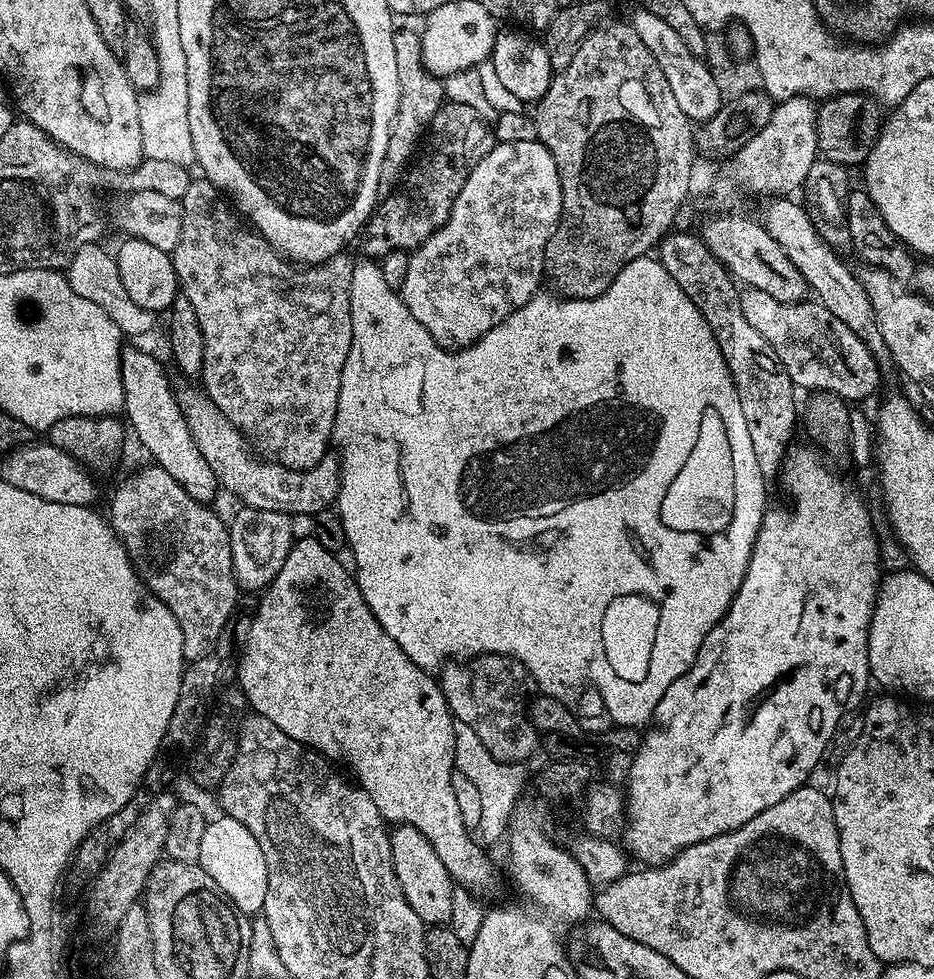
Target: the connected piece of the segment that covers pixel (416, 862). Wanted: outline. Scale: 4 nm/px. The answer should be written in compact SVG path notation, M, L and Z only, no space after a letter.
M397 823L391 829L388 841L394 874L398 878L398 886L402 886L406 902L410 902L410 910L414 910L414 914L418 914L426 926L449 925L456 883L422 830L409 824Z

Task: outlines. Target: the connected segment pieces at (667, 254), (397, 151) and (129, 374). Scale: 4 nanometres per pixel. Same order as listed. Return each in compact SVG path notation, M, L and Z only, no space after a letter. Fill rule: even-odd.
M669 231L660 241L659 262L666 274L678 282L686 298L698 306L702 318L706 318L706 326L710 326L710 334L714 334L714 342L718 342L718 350L722 350L722 358L726 358L730 378L738 390L738 402L742 402L742 415L746 418L746 430L750 430L750 443L754 446L754 458L758 458L758 470L766 478L775 477L796 432L797 389L782 362L778 362L774 346L770 346L770 342L766 342L766 338L746 322L740 301L741 289L732 273L712 257L699 235L676 231Z
M397 27L393 31L392 41L394 42L394 59L398 65L400 93L398 94L398 110L391 119L392 129L388 131L388 145L380 167L378 190L381 197L389 196L397 187L398 181L405 169L409 167L422 137L431 126L434 114L438 114L441 104L445 103L443 83L428 72L424 65L420 32L417 29Z
M127 348L121 351L120 369L122 370L122 394L124 395L123 415L128 415L126 419L127 427L134 435L140 439L140 444L153 456L155 467L166 470L166 474L170 474L170 478L174 478L174 482L178 482L178 486L182 486L182 490L186 490L186 494L190 494L190 498L194 498L200 504L211 505L212 499L218 493L218 485L209 463L202 458L201 451L194 444L194 438L191 437L190 430L186 426L186 418L182 414L182 410L176 401L176 392L174 388L168 385L168 376L164 373L164 368L151 356L148 352L143 352L140 348Z

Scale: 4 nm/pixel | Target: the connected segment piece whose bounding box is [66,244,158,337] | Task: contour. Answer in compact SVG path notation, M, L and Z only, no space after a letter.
M100 244L82 246L82 250L78 250L78 254L68 264L66 279L74 294L82 294L82 298L94 302L94 306L106 310L106 314L110 314L110 318L125 337L144 336L147 332L155 330L157 313L142 310L142 306L138 306L138 302L133 302L130 294L126 294L126 286L122 286L122 278L118 274L116 257L111 251L107 252L104 246Z

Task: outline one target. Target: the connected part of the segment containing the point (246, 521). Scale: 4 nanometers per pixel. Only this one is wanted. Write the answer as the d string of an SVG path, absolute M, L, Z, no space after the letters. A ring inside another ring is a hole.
M245 506L240 510L241 512L230 520L228 530L232 573L235 574L236 583L243 591L245 588L248 592L259 593L280 573L282 562L286 562L290 550L294 547L290 516L274 510L260 510Z

